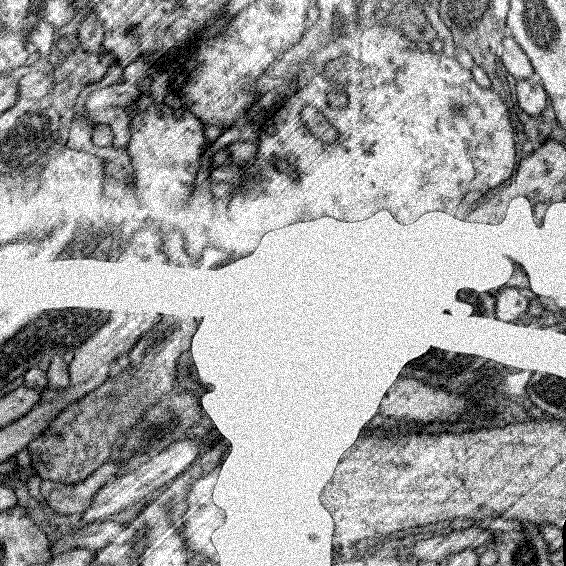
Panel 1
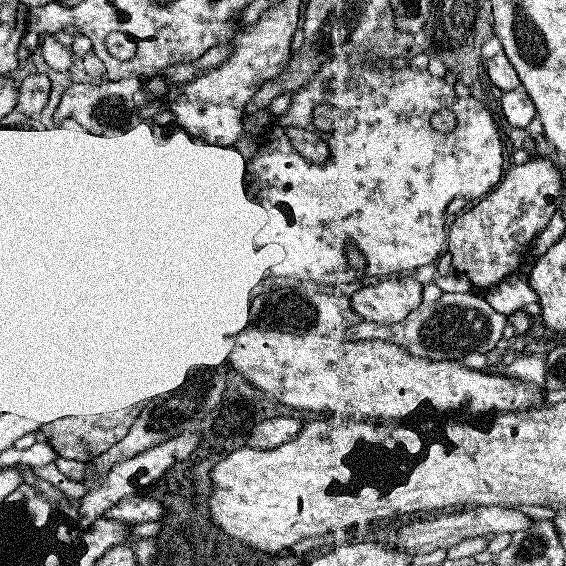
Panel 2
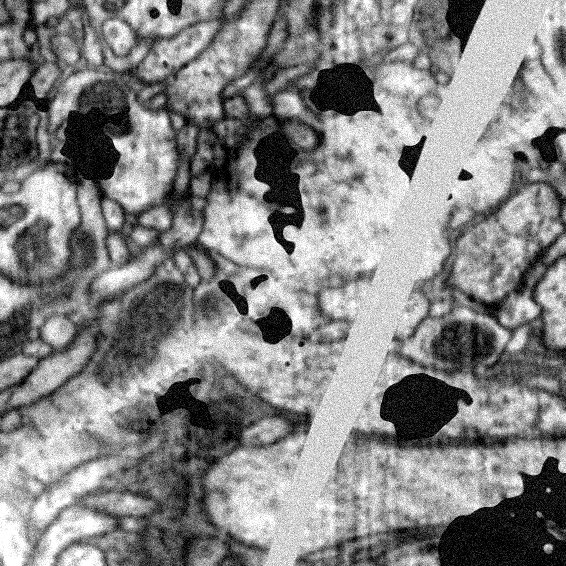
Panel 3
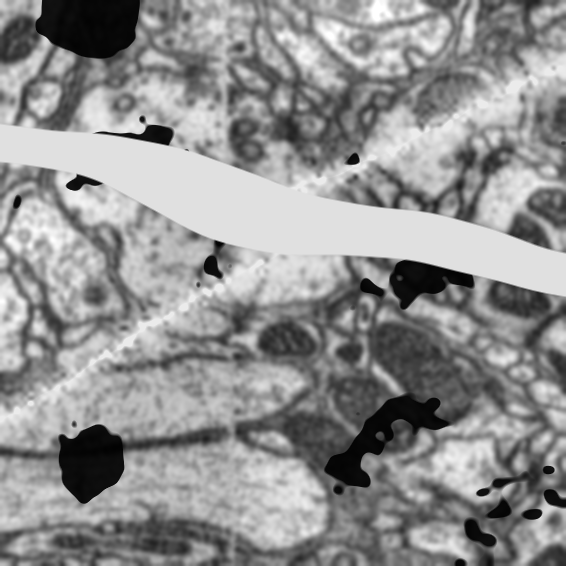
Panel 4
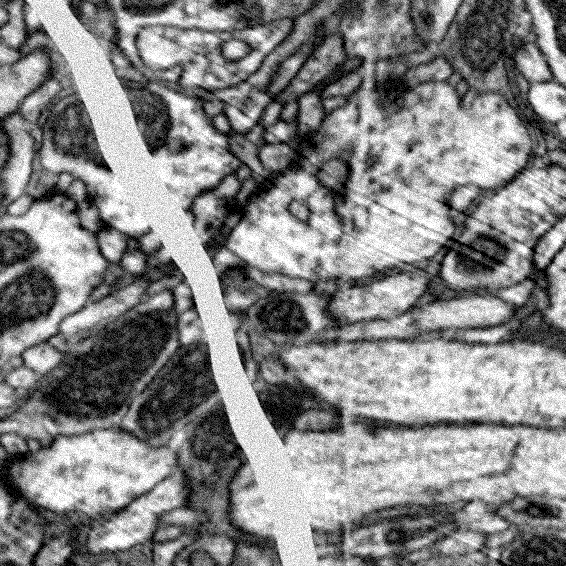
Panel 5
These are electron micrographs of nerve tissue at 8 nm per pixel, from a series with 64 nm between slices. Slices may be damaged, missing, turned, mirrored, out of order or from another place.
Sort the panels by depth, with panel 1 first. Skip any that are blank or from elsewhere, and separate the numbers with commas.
1, 2, 3, 4, 5

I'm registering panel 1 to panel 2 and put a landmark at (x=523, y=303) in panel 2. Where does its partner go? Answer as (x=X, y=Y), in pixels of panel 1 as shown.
(x=513, y=288)

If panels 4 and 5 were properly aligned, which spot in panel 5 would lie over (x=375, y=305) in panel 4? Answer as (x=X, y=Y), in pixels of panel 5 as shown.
(x=177, y=285)

